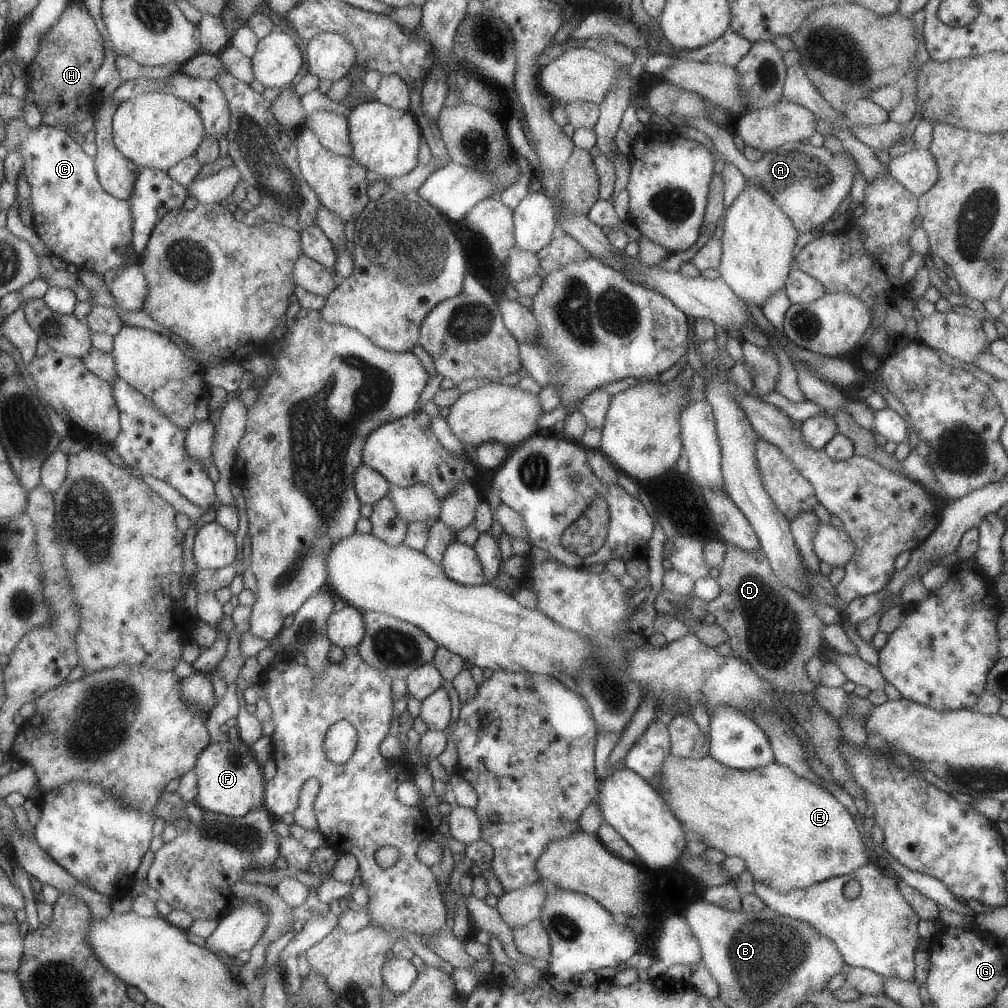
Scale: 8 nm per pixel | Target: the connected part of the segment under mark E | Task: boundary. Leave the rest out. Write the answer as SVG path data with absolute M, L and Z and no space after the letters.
M671 755L666 758L666 762L662 766L662 780L660 780L660 786L658 788L662 788L662 792L660 792L661 798L670 807L670 810L681 822L682 826L686 826L686 828L697 834L698 839L701 839L708 847L724 852L727 857L742 858L755 882L764 882L766 886L770 886L770 888L774 888L774 890L778 890L782 894L788 894L792 890L808 888L823 880L850 874L850 872L858 870L866 862L869 862L869 855L866 853L867 846L864 844L858 828L856 828L856 822L854 822L850 811L829 790L824 790L822 786L818 786L815 782L810 782L810 780L798 776L788 766L778 762L768 764L768 766L762 768L740 770L728 768L728 766L720 764L718 760L714 760L710 756L692 759L676 758L676 756Z

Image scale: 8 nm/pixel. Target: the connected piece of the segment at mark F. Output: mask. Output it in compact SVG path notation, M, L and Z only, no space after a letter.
M240 738L234 741L210 743L196 760L198 794L193 803L203 811L242 818L254 808L265 806L265 780L263 769L255 759L253 750Z

